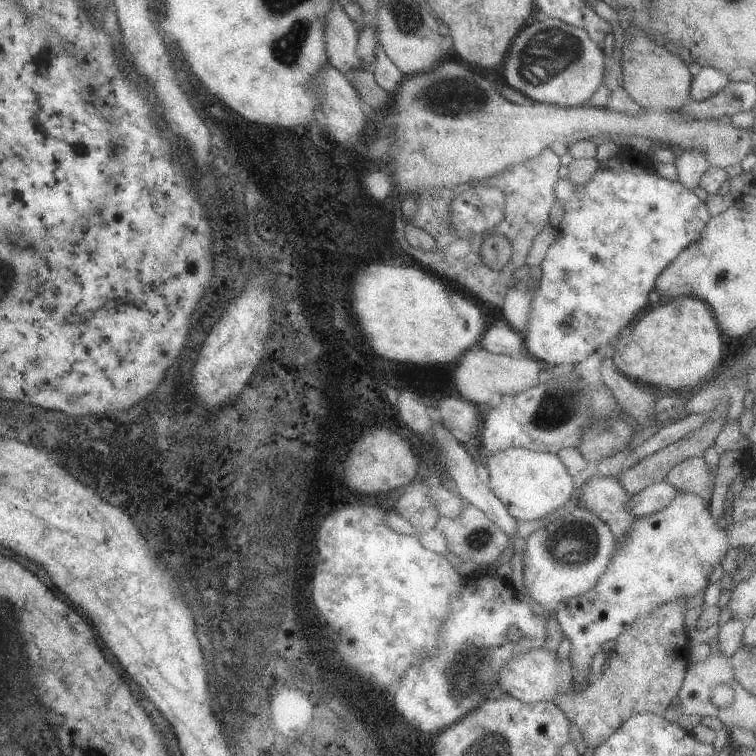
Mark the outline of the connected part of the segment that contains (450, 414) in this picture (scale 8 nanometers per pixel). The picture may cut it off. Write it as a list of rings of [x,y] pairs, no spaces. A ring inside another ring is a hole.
[[[445,396],[440,398],[436,410],[441,422],[450,429],[452,436],[463,443],[465,447],[472,440],[472,450],[476,453],[480,435],[476,419],[477,413],[480,411],[479,406],[464,398]]]

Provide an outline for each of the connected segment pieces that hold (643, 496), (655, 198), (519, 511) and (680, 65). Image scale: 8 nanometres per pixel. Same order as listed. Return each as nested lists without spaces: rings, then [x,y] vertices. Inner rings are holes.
[[[666,481],[656,482],[647,486],[638,494],[632,495],[630,502],[626,504],[626,510],[632,516],[648,516],[668,506],[678,496],[678,492],[677,488]]]
[[[640,150],[637,153],[624,153],[619,151],[614,158],[604,159],[598,163],[598,168],[592,174],[592,178],[578,186],[574,184],[570,177],[559,178],[554,186],[555,200],[562,203],[564,206],[564,214],[562,221],[555,228],[558,232],[555,242],[546,250],[545,258],[540,264],[542,276],[538,281],[538,290],[532,298],[532,304],[530,304],[530,312],[528,312],[528,322],[524,326],[523,337],[524,346],[526,346],[527,354],[532,358],[537,358],[539,361],[548,363],[549,365],[577,365],[585,358],[588,358],[590,354],[596,352],[596,348],[604,346],[608,340],[612,338],[620,338],[622,332],[624,332],[632,322],[634,322],[638,316],[640,316],[646,309],[648,304],[648,296],[656,284],[656,278],[658,274],[678,256],[688,246],[696,240],[701,238],[702,231],[706,226],[706,223],[711,217],[708,208],[706,207],[705,197],[693,190],[688,190],[682,183],[664,179],[657,174],[654,164],[650,160],[650,157]]]
[[[506,448],[498,454],[488,455],[488,488],[506,506],[508,514],[518,522],[530,522],[554,515],[557,508],[574,497],[572,475],[558,455],[524,448]]]
[[[629,24],[630,35],[622,47],[622,88],[628,96],[646,110],[679,110],[691,100],[690,84],[693,74],[688,63],[668,52],[664,47],[650,42],[640,30]]]

